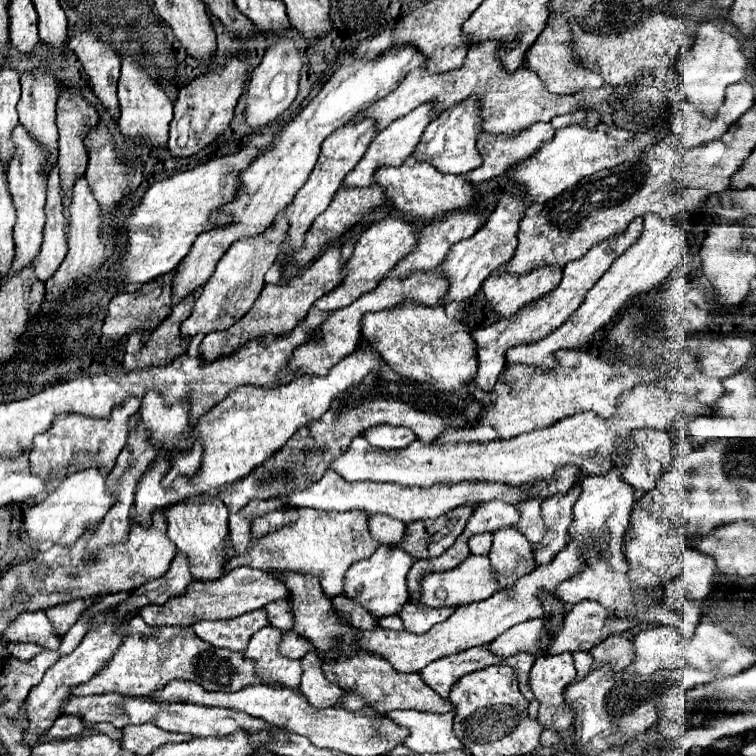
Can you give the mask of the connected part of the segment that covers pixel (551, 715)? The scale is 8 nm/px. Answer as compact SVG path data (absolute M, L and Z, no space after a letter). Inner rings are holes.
M564 652L558 656L538 656L536 664L530 670L530 678L528 678L528 686L534 692L534 698L540 702L540 710L538 710L538 724L544 724L544 728L550 728L554 732L564 732L570 728L572 722L572 714L566 710L564 704L564 690L568 684L572 684L576 678L576 668L574 668L574 660L572 654Z

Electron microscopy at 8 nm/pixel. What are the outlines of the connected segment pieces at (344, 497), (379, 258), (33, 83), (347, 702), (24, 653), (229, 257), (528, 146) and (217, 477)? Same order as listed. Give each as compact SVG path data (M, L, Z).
M564 466L560 468L554 478L548 480L534 480L522 486L508 486L508 484L496 484L496 482L460 482L460 484L434 484L430 488L404 488L404 486L396 486L396 484L378 484L378 482L348 482L344 478L340 478L332 468L316 482L310 484L306 490L294 490L290 492L286 498L286 502L290 506L308 506L308 508L318 508L318 510L364 510L368 514L388 514L392 518L398 520L426 520L426 518L438 518L450 510L454 510L456 506L478 506L490 500L502 500L506 504L518 504L524 498L552 498L556 494L568 494L572 488L576 488L580 482L580 468L576 466Z
M386 216L384 220L372 224L370 228L366 228L360 234L360 238L354 244L352 256L348 258L348 262L344 266L346 276L344 276L342 284L334 292L316 300L314 306L320 310L326 310L326 312L334 312L344 306L350 306L354 300L358 300L358 296L374 290L378 286L378 282L396 266L396 262L400 262L404 256L408 256L408 252L412 252L412 248L416 248L416 232L408 222L398 220L394 216Z
M30 72L20 76L22 84L22 96L18 102L18 116L20 124L26 128L26 132L42 146L46 158L44 158L44 172L50 174L52 166L58 158L58 132L56 132L56 100L58 100L58 86L52 76L52 72Z
M346 692L346 698L342 704L338 704L344 710L364 710L364 700L360 700L360 696L356 696L354 692Z
M8 644L4 656L6 658L16 658L20 662L28 662L28 660L32 660L36 654L40 654L44 650L46 648L40 646L40 644Z
M278 212L274 224L266 232L262 232L256 238L238 240L228 248L228 252L220 258L212 278L202 286L200 294L196 296L190 316L182 322L180 328L182 338L228 330L236 320L240 320L252 308L254 300L260 296L264 288L264 274L280 254L280 244L286 236L286 226L288 222L284 220L284 212Z
M542 122L528 128L528 132L520 132L520 136L510 136L510 138L482 132L476 140L476 148L482 154L482 166L468 172L466 178L474 184L492 180L504 174L506 168L512 166L514 162L532 156L540 148L540 144L552 140L552 136L554 136L554 128Z
M362 344L354 354L332 366L326 376L314 376L314 380L308 380L306 376L296 376L290 384L276 384L272 388L244 386L232 390L230 396L222 400L216 408L212 408L208 414L204 414L192 430L190 440L200 440L204 448L200 470L190 478L178 476L170 488L164 488L162 478L172 468L172 460L168 460L168 456L164 454L158 456L136 486L136 512L132 520L140 526L150 526L154 512L170 508L172 504L180 504L188 496L216 492L226 484L242 480L244 476L248 476L248 472L252 472L252 468L268 460L268 456L272 456L276 448L282 448L282 444L286 444L294 436L296 428L308 424L308 420L314 420L316 416L322 416L336 396L346 392L350 386L360 384L360 380L368 372L378 370L380 364L382 358L374 352L374 348L370 348L370 344Z

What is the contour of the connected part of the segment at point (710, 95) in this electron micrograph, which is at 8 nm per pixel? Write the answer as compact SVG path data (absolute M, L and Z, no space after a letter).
M712 20L712 22L704 22L698 26L698 34L696 34L692 50L686 50L684 54L680 54L676 68L678 68L678 74L682 78L680 88L686 96L686 100L690 104L694 104L704 114L704 118L710 120L710 118L714 118L718 106L724 102L724 90L730 84L746 78L748 58L742 52L740 40L736 40L728 32L726 24Z

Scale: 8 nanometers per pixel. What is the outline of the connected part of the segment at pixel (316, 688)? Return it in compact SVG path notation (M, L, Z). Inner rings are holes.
M308 654L302 660L302 670L304 670L304 674L302 674L300 692L310 700L310 704L314 708L318 708L318 710L332 708L344 698L344 690L326 680L316 654Z

